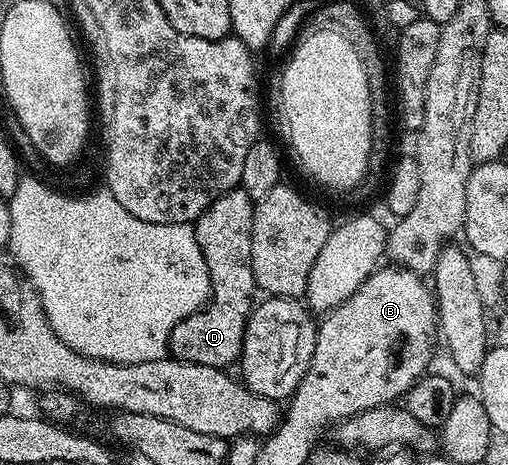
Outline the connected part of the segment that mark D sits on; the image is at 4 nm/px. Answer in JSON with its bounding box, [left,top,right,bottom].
[168,188,258,368]

